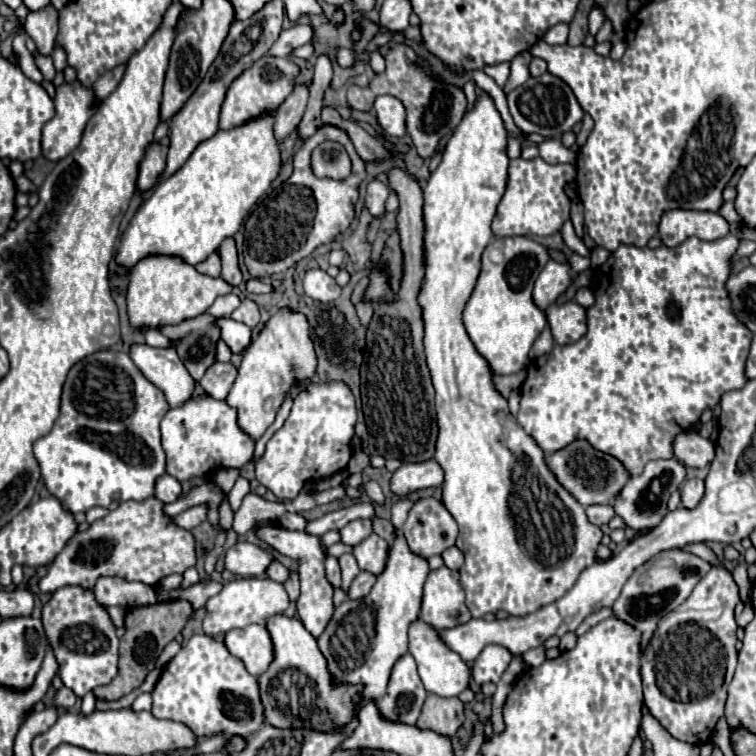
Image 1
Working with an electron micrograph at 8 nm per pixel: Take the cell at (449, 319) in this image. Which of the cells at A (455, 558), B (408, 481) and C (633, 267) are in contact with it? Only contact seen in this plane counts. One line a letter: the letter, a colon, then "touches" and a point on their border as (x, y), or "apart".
A: touches (463, 555)
B: touches (442, 470)
C: touches (529, 435)

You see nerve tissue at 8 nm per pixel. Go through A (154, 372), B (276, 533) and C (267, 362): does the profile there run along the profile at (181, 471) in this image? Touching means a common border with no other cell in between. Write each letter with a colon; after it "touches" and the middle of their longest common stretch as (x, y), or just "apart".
A: touches (182, 405)
B: apart
C: touches (237, 421)

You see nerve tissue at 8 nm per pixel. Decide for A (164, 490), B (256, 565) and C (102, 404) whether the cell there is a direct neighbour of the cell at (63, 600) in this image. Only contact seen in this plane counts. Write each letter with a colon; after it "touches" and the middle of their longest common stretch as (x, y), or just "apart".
A: apart
B: apart
C: apart

